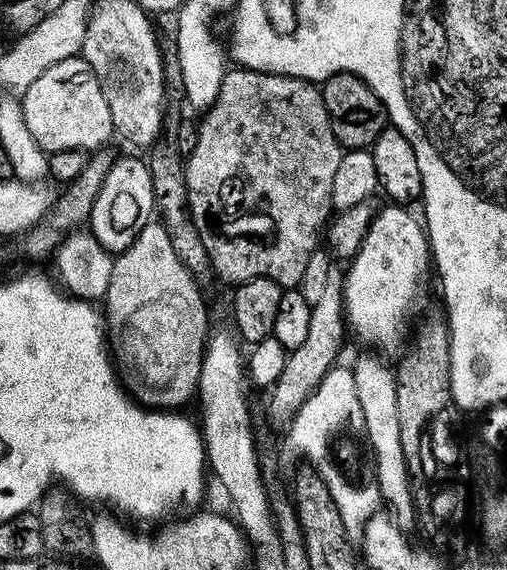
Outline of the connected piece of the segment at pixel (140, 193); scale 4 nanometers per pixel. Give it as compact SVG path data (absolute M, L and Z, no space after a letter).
M115 158L92 201L89 217L91 235L106 250L122 252L133 244L140 230L152 221L154 207L153 180L148 163L139 158Z

